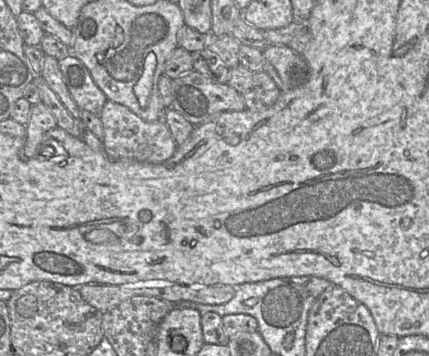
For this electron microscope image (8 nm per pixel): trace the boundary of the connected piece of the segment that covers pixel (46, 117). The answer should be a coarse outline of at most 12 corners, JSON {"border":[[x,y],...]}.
{"border":[[42,102],[31,105],[22,154],[38,153],[43,135],[56,127]]}

